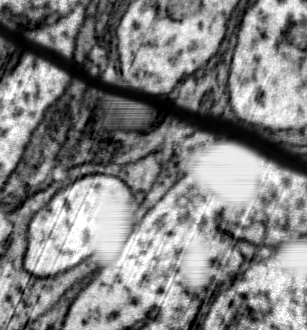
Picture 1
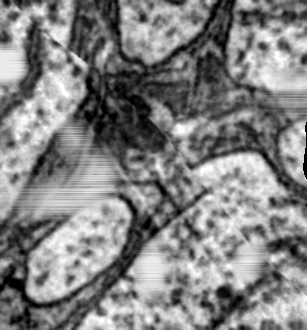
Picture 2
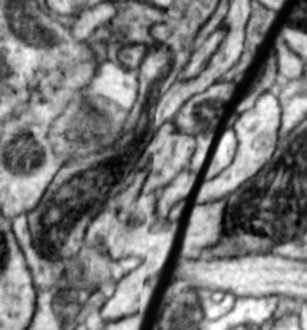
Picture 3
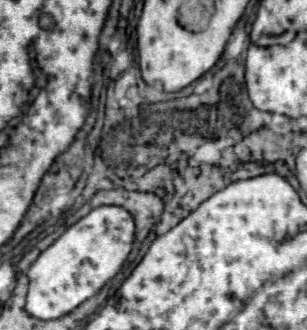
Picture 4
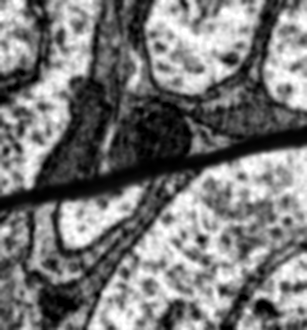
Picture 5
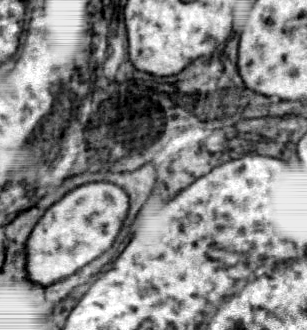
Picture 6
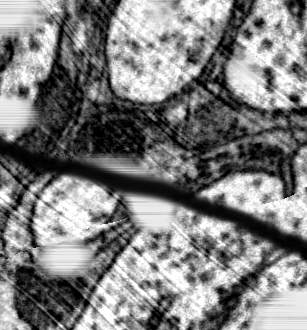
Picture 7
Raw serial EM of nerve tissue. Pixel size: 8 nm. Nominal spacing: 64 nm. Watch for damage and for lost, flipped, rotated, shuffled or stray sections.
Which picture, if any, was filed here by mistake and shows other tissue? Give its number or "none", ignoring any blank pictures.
3

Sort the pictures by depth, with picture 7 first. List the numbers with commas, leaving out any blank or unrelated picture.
7, 5, 6, 1, 2, 4

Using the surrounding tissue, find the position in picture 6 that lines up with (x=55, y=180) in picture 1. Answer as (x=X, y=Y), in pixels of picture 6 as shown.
(x=48, y=197)

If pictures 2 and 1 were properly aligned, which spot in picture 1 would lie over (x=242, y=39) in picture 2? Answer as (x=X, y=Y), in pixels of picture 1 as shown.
(x=246, y=65)

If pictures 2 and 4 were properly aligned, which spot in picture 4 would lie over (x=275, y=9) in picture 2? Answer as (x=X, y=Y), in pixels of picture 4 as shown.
(x=294, y=31)

